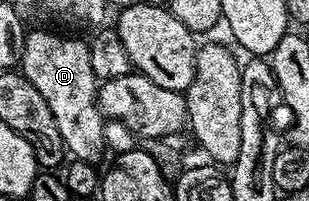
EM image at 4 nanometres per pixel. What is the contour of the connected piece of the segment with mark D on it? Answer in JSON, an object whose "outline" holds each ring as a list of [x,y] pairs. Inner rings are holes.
{"outline":[[[29,31],[24,37],[18,68],[25,78],[34,82],[38,94],[46,98],[46,106],[50,106],[50,114],[54,114],[54,122],[58,122],[58,134],[62,134],[67,155],[72,160],[99,165],[99,160],[106,156],[106,117],[98,103],[98,81],[94,66],[90,66],[88,44],[72,36],[59,36],[56,32]]]}

